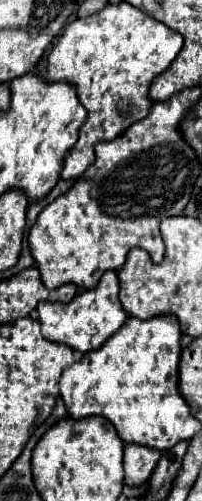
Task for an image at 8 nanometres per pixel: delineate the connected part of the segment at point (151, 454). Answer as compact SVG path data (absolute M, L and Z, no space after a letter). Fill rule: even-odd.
M126 445L124 447L124 483L126 485L140 485L144 483L156 463L160 459L160 451L154 451L152 447L142 445Z

